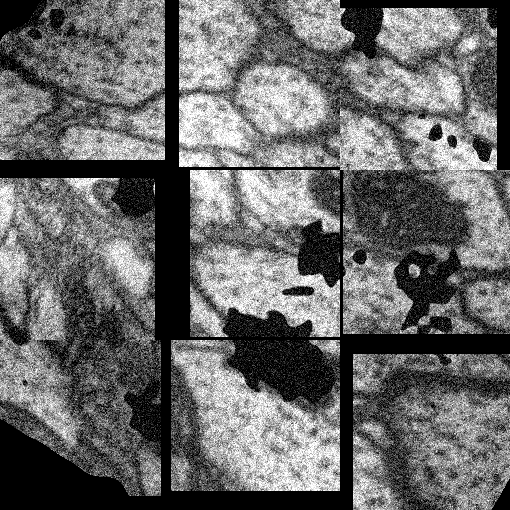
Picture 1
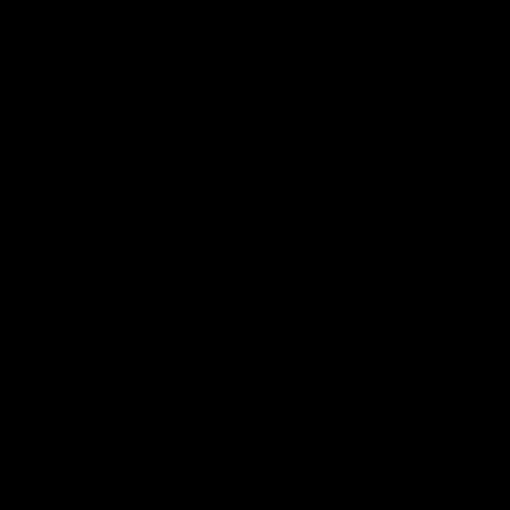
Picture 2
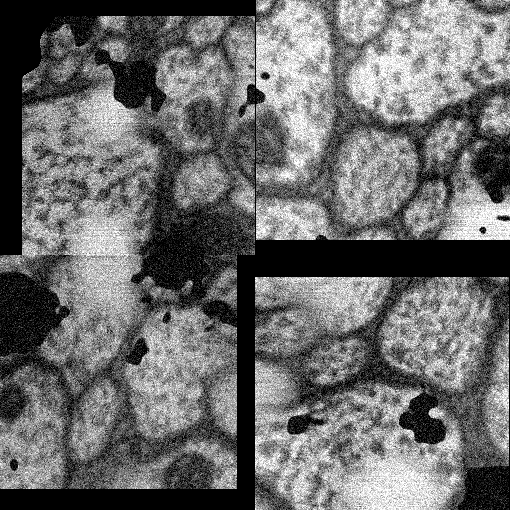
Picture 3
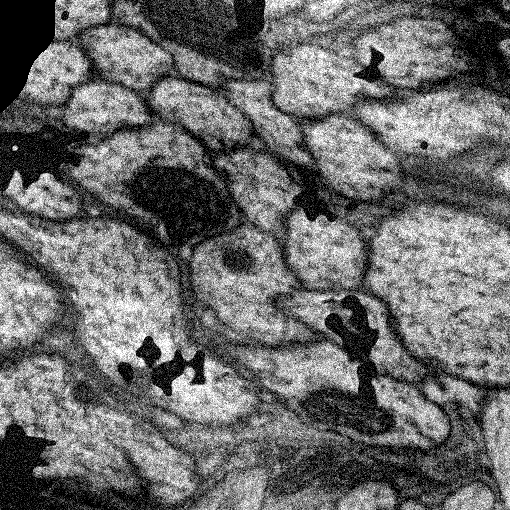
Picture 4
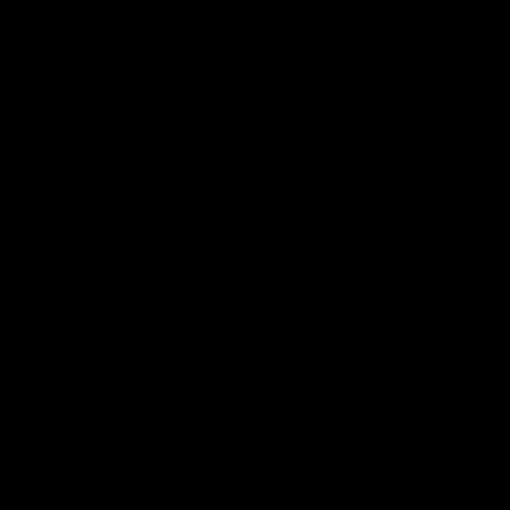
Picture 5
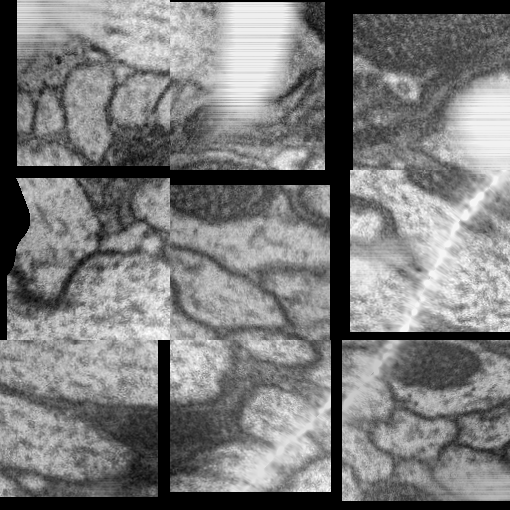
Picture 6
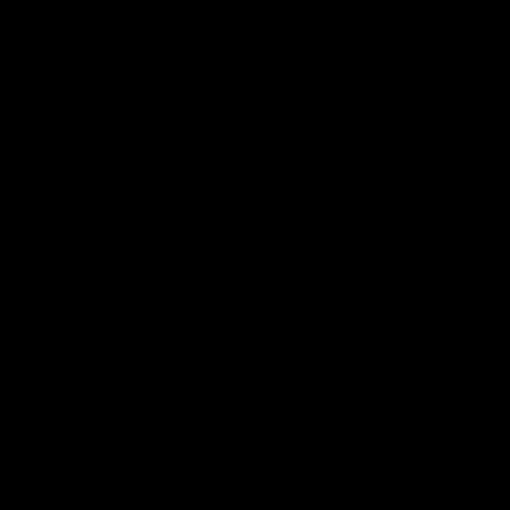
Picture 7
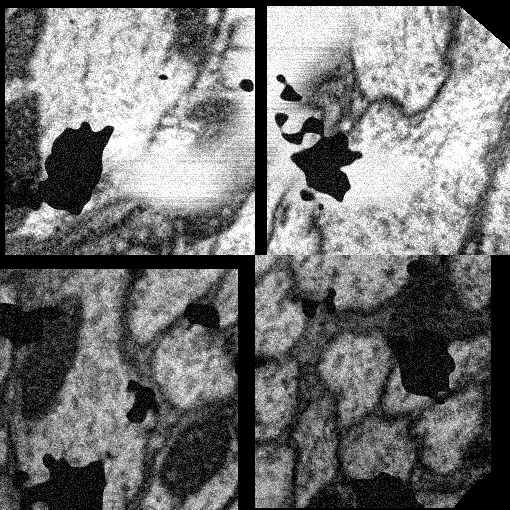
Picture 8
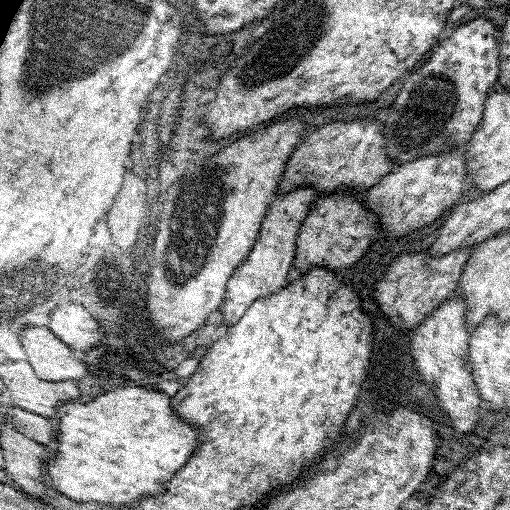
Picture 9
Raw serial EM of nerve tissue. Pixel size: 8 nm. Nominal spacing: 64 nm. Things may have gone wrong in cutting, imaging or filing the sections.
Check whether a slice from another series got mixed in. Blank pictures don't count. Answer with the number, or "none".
3

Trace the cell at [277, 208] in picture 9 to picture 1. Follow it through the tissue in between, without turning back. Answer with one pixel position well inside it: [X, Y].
[199, 119]

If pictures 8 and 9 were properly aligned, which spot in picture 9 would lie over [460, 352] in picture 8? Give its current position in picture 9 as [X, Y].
[446, 405]

